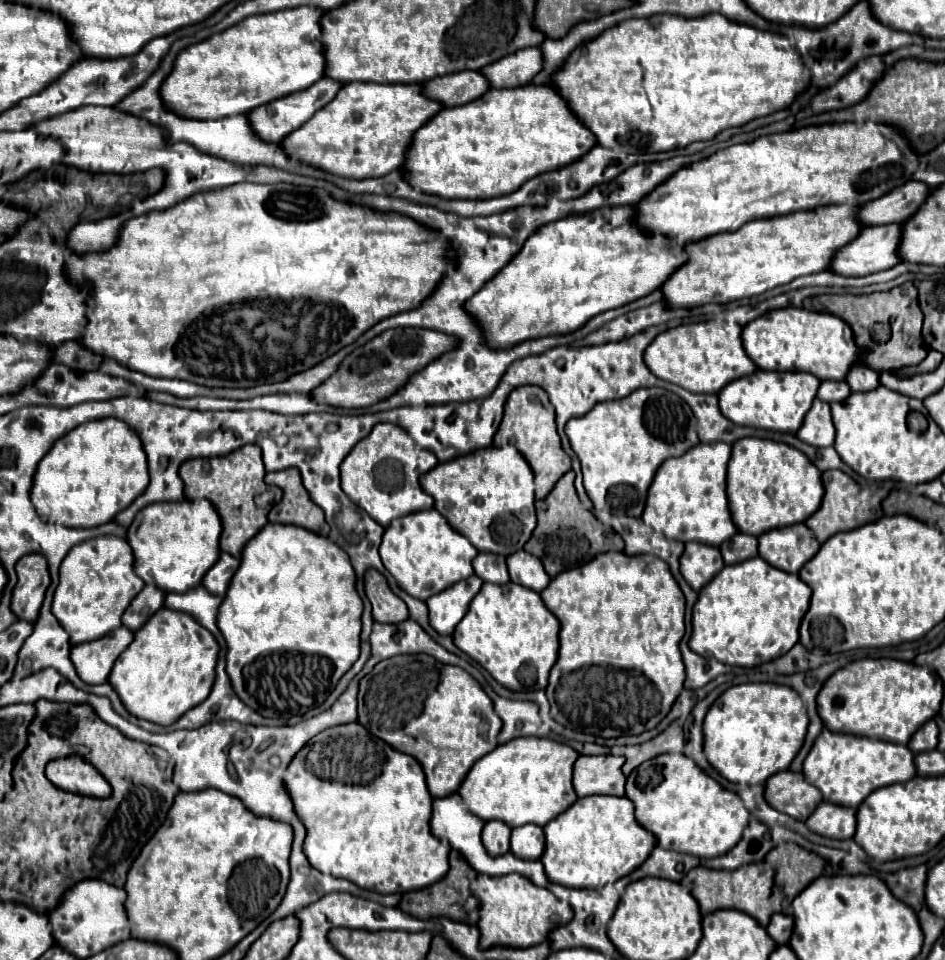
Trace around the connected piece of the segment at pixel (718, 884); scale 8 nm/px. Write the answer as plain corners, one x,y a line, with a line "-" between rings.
765,861
743,865
731,873
697,867
697,869
689,871
687,877
693,877
691,895
697,899
701,915
713,913
717,909
737,909
737,911
749,913
763,927
769,923
769,917
773,913
773,909
769,905
769,895
771,895
771,887
773,887
773,867
767,865

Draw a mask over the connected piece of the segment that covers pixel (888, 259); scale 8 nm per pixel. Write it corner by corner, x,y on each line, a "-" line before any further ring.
881,225
881,227
865,227
861,229
861,233
849,241
847,245
843,245
831,259
829,271
841,277
865,277
871,273
879,273
885,269
891,269
893,265
897,265
901,259
897,257
897,239
901,239
899,233
899,225

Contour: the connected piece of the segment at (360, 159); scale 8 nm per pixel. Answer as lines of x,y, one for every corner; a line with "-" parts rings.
353,83
345,85
333,101
329,101
323,109
319,109
309,121
305,121
299,129
289,133
279,145
287,157
311,165
315,169
323,169
337,177
349,179
369,179
369,177
383,177
397,169
403,163
405,147
409,145
413,133
427,123
441,105
423,97
421,85
365,85

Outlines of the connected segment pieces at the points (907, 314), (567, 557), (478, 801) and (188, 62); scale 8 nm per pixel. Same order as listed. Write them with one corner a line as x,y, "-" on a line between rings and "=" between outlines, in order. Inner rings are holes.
911,283
911,299
903,293
901,287
895,287
891,291
885,293
871,293
871,295
821,295
817,299
817,307
819,311
827,311
833,313
837,317
841,317
845,323
849,323
849,327
855,333
855,343
865,351
863,353
863,361
865,365
869,365
875,371
887,371
887,369
897,369
903,365
917,365
927,357
927,345
921,337
921,325
923,325
923,313
919,309
917,303
917,289
-
879,335
887,335
885,341
881,341
=
573,471
565,473
553,487
553,491
547,495
545,499
545,519
547,523
539,523
539,531
525,543
525,551
533,553
535,557
541,557
541,563
547,571
549,577
555,577
557,573
565,571
565,569
573,569
579,565
585,565
587,561
591,561
597,553
603,551
623,551
623,541
621,537
605,527
603,523
599,523
591,511
585,511
575,495
573,489
=
513,739
483,755
471,767
457,793
461,795
469,813
483,821
501,821
509,827
527,823
543,827
577,801
571,783
573,761
577,757
579,753
569,745
551,739
=
305,7
285,9
281,13
253,15
225,29
223,33
211,35
209,39
183,49
173,63
173,71
165,77
159,89
159,97
165,109
183,119
209,121
237,113
249,113
251,109
265,105
273,99
307,89
309,85
313,85
323,77
323,53
319,45
311,41
313,31
319,31
319,21
321,11

